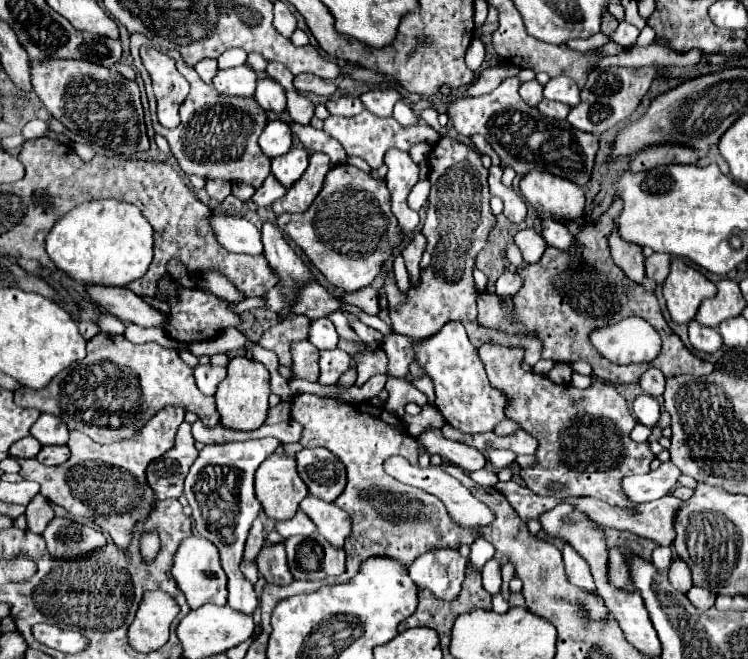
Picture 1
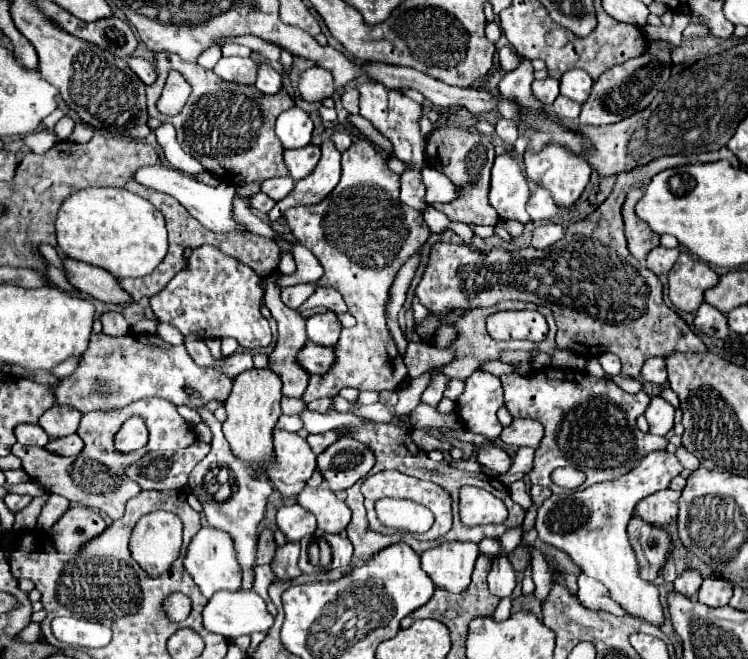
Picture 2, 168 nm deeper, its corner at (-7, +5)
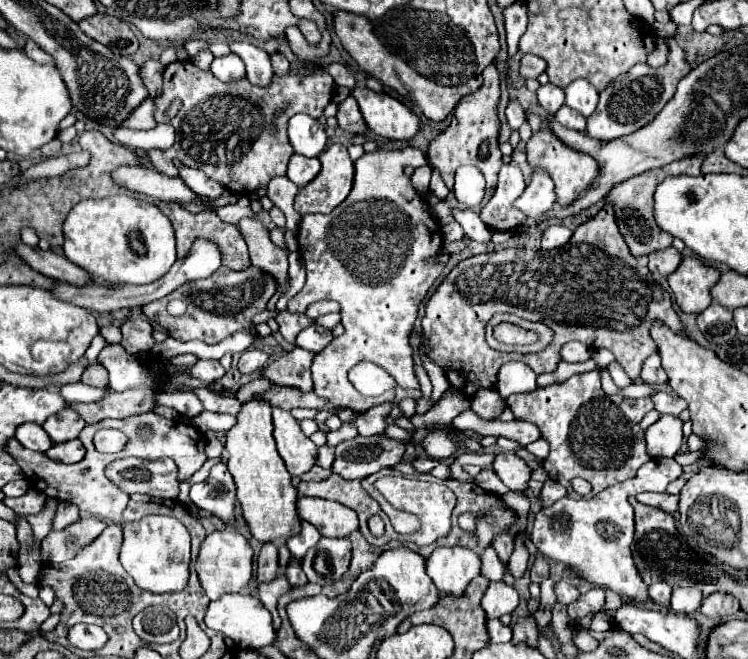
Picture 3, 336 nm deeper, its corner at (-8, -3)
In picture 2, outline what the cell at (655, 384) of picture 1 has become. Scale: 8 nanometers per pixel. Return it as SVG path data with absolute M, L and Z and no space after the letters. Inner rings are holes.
M649 358L649 360L643 364L641 376L643 376L643 380L645 380L645 382L659 384L659 386L665 386L665 384L667 384L665 360L663 360L663 358Z

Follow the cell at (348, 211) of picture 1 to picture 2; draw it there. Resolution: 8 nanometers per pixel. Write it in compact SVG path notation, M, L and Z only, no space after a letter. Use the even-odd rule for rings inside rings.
M367 140L353 143L343 154L341 182L335 190L315 206L297 206L283 214L291 234L317 256L325 274L315 284L283 288L281 300L295 310L311 296L315 286L333 286L341 292L349 312L357 318L355 328L341 330L341 338L335 344L337 364L333 364L331 372L309 378L309 386L303 394L305 402L323 396L333 398L345 386L377 392L395 390L407 376L403 358L385 326L385 302L397 270L423 246L429 236L429 226L423 222L421 212L413 212L413 208L405 208L405 204L401 204L399 174L387 168L387 160L374 146ZM363 204L369 206L365 208ZM355 212L359 212L359 216L355 216Z

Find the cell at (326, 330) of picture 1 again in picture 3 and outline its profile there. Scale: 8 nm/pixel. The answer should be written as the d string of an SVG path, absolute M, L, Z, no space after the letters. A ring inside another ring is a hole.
M312 324L308 328L304 328L298 338L296 338L296 344L308 352L314 352L318 354L320 350L324 350L330 342L332 342L332 332L324 326L318 326L318 324Z

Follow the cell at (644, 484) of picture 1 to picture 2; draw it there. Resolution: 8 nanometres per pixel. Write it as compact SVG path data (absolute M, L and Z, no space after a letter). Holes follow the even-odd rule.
M665 450L653 452L651 456L645 456L637 468L609 484L595 484L585 490L575 490L561 496L553 494L541 504L535 520L535 528L543 542L565 550L587 576L599 580L609 590L609 596L617 600L617 604L629 612L629 616L641 618L657 628L663 626L663 606L659 602L659 592L651 582L639 578L637 560L633 556L633 548L629 548L625 530L635 506L643 498L669 488L671 480L679 476L681 470L683 466L675 454Z

